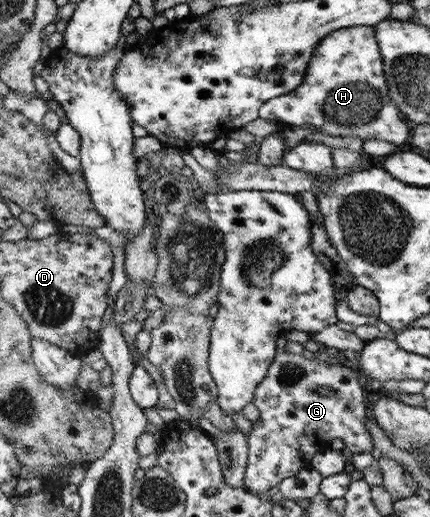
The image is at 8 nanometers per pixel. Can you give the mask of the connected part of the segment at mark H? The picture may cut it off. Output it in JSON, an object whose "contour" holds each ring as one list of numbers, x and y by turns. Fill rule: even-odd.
{"contour":[[352,26,336,30,320,42,308,66,303,85,291,93,264,102,259,116,287,126,316,127,332,136,356,136,364,142,368,136,392,142,396,146,408,138,408,123,398,106,392,103,390,84,387,82,382,52,372,26]]}

